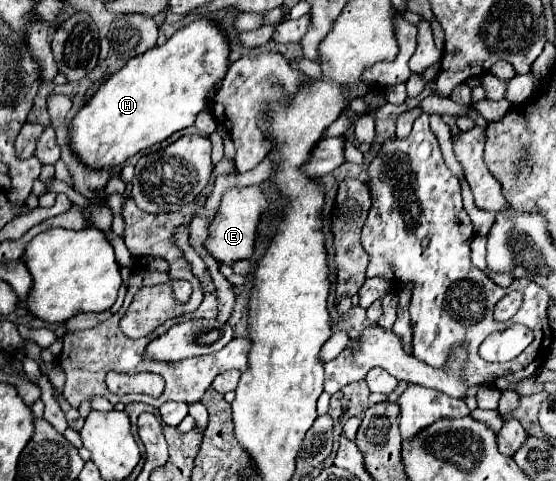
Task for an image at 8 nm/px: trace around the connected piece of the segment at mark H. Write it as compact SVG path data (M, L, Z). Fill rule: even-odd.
M201 17L181 27L163 45L155 45L143 55L131 59L115 75L111 75L81 107L81 111L75 113L75 117L71 119L71 147L75 155L79 155L79 159L89 167L111 169L123 165L127 157L133 157L139 151L165 141L175 131L191 127L195 123L195 117L205 109L207 95L223 81L225 73L229 71L229 57L231 47L219 23Z

